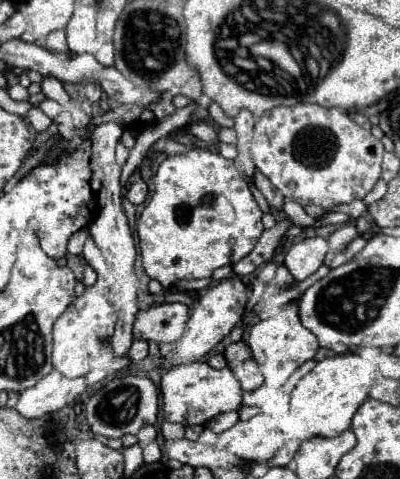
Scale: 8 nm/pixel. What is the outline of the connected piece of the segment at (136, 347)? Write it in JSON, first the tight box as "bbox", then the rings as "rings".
{"bbox":[127,339,147,361],"rings":[[[135,339],[133,345],[131,345],[131,349],[129,349],[129,353],[127,353],[127,357],[129,357],[131,361],[145,359],[145,357],[147,357],[147,341],[143,341],[143,339]]]}

